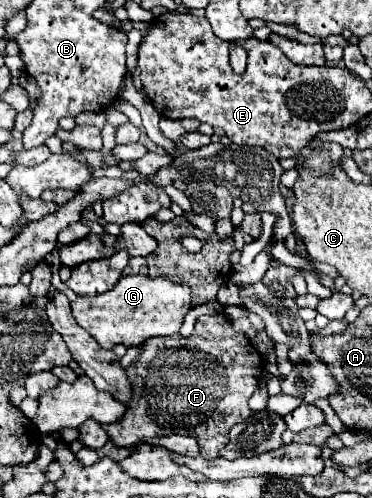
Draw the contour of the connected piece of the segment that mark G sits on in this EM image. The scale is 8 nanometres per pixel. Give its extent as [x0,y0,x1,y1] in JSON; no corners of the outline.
[72,276,192,350]

